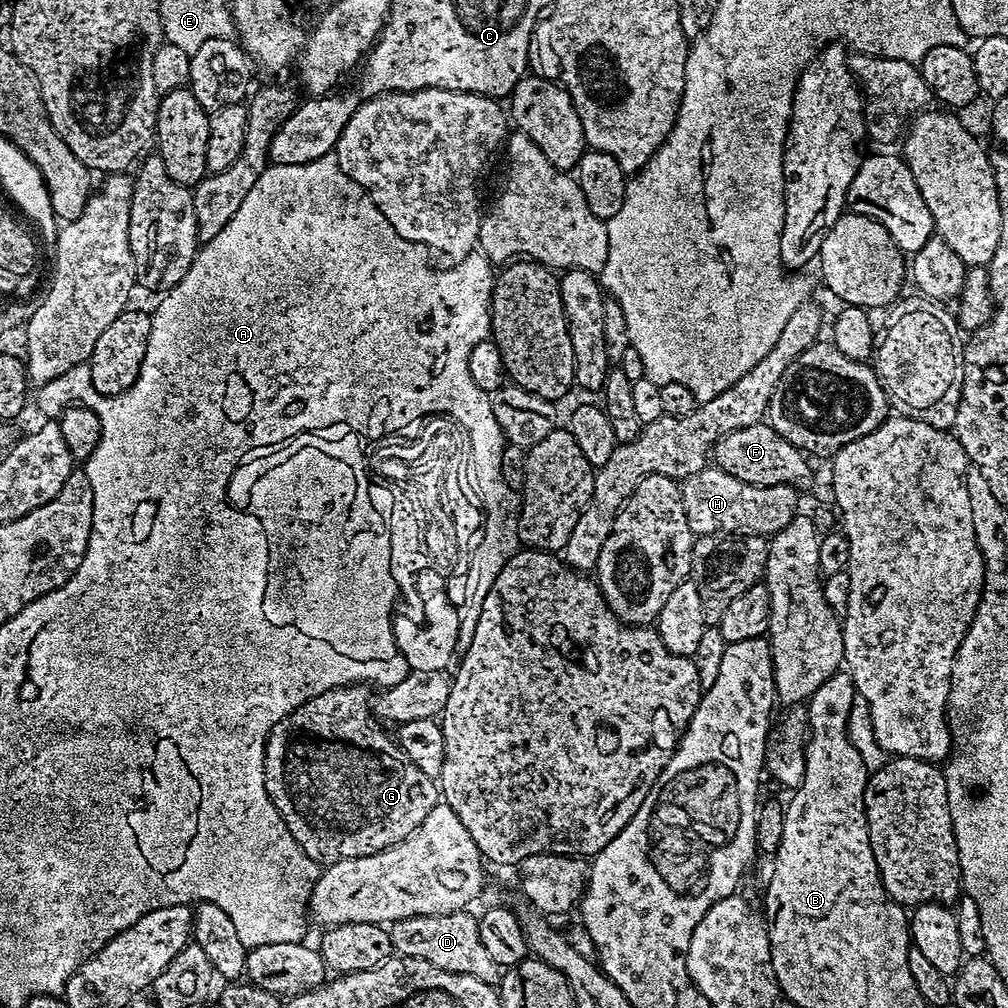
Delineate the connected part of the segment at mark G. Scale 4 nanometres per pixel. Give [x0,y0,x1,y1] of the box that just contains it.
[264,684,438,866]

